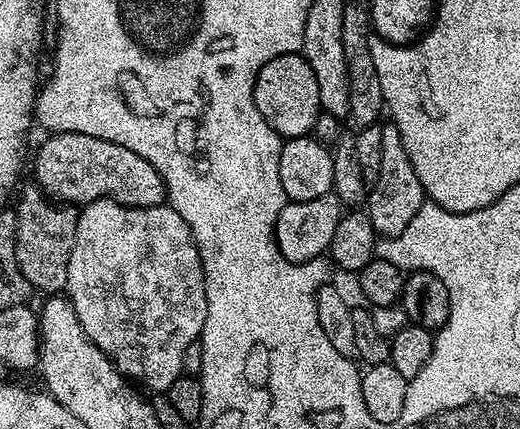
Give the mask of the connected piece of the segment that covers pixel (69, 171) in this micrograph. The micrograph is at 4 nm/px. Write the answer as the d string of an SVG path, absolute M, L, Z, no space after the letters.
M58 132L47 137L36 152L35 183L51 201L64 206L83 206L95 200L113 200L131 208L159 208L165 203L166 193L162 178L146 158L138 158L134 150L118 146L118 142L106 142L106 138L94 138L90 134Z

